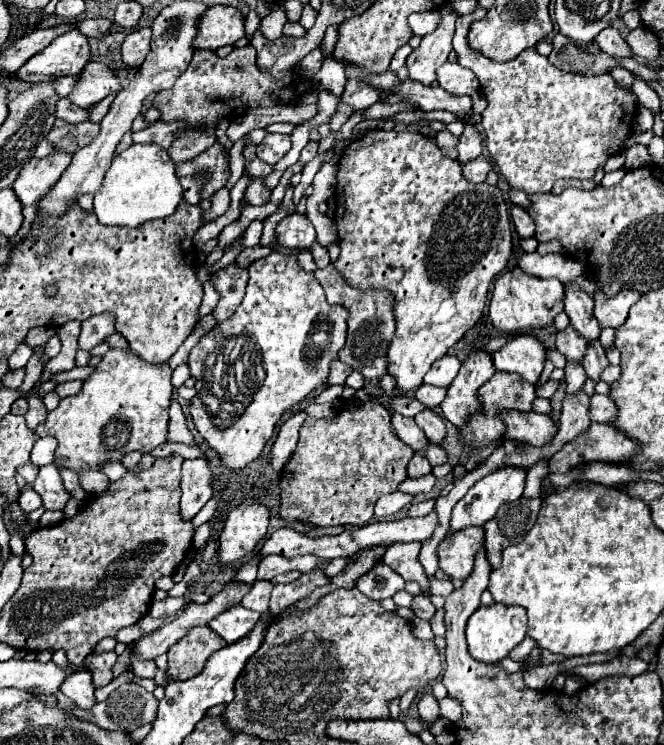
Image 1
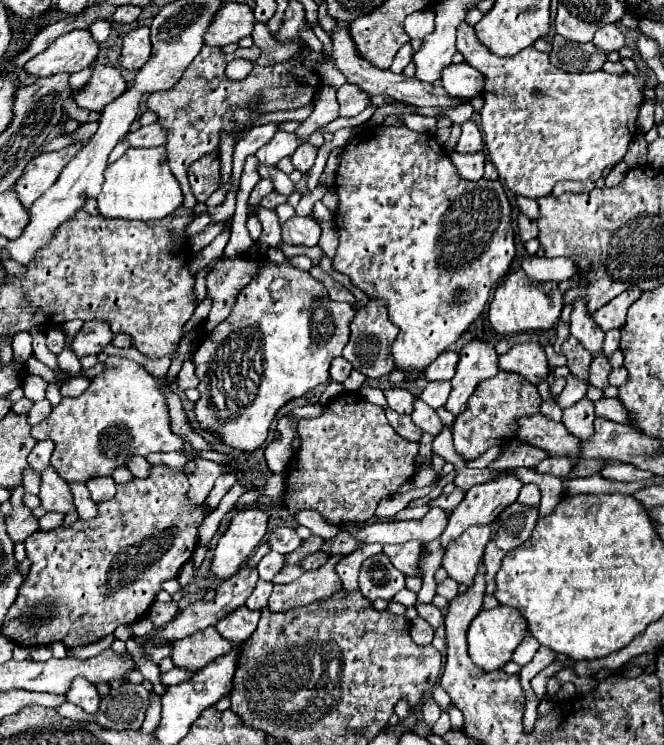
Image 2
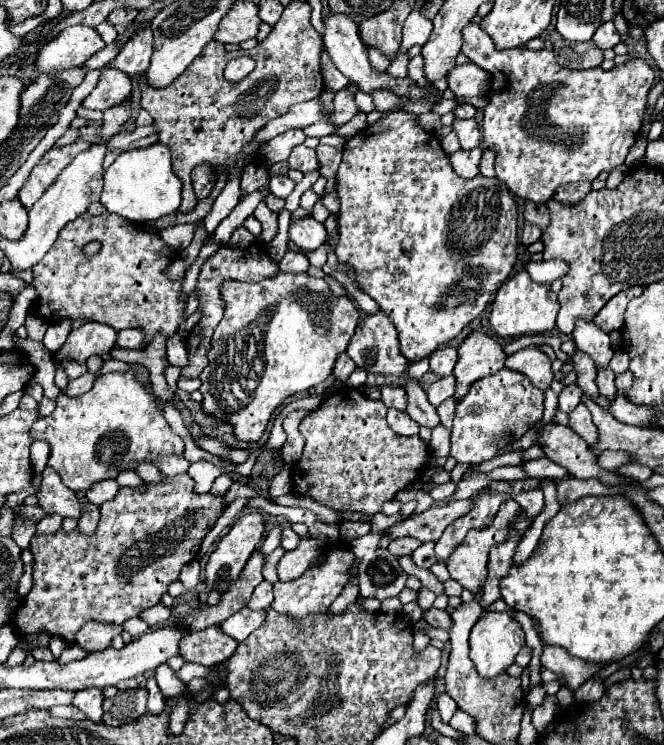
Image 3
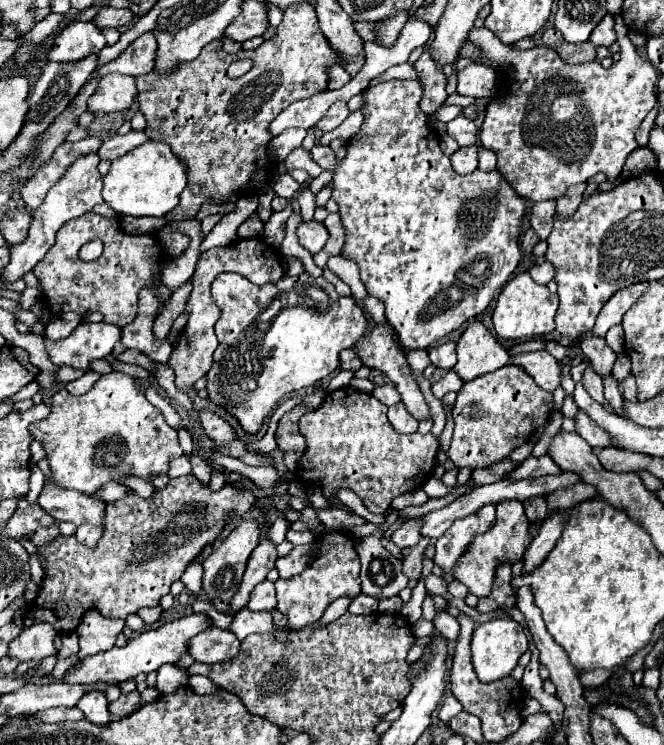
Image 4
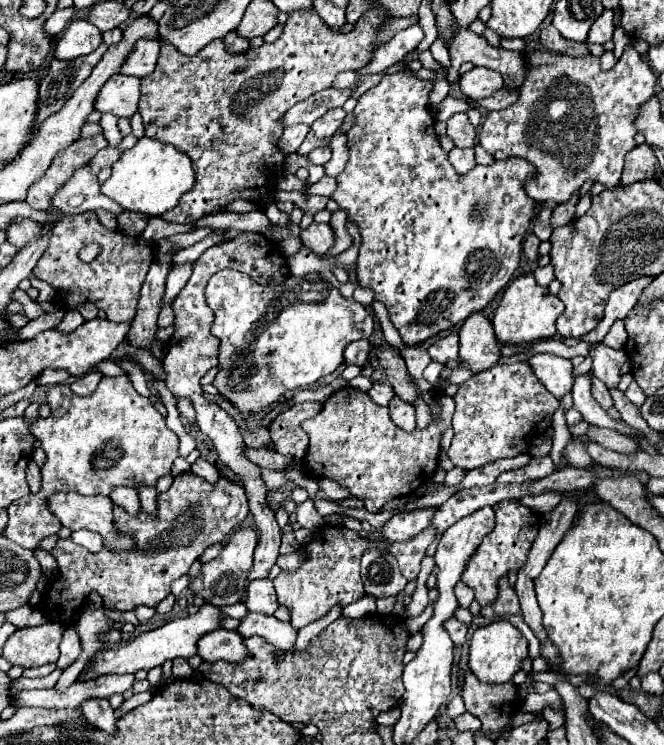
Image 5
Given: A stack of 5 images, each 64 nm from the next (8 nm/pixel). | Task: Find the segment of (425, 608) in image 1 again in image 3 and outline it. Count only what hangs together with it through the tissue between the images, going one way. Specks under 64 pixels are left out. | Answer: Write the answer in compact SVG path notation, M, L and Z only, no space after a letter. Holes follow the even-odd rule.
M432 606L430 610L424 610L422 618L434 628L444 628L444 630L450 628L450 616L446 614L446 610L438 610L438 608Z

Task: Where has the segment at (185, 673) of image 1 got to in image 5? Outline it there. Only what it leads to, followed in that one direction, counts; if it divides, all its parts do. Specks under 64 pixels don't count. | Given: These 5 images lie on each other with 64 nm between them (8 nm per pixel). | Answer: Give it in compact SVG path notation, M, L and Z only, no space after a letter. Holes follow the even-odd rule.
M212 630L208 634L204 634L198 642L198 656L204 662L218 662L218 660L226 660L226 662L240 662L246 656L246 648L244 648L244 638L234 632L234 630Z

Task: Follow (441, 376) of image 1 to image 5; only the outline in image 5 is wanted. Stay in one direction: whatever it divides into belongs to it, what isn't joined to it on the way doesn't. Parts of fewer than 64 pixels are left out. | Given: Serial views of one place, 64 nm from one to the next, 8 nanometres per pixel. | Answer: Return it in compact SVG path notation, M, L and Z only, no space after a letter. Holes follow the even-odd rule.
M450 334L446 338L440 338L436 340L430 348L428 348L428 354L432 360L440 362L440 364L446 364L448 360L454 360L458 358L458 334Z

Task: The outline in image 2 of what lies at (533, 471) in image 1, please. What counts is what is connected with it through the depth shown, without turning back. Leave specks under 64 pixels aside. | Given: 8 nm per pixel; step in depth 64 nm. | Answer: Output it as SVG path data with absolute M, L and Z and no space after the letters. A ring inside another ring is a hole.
M524 484L520 496L518 496L518 502L526 504L526 506L532 506L532 504L538 504L540 502L540 488L536 484Z

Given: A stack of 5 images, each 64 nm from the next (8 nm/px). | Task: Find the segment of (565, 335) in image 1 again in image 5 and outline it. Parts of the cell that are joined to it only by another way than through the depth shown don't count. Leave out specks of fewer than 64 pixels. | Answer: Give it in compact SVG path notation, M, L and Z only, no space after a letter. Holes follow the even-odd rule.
M592 374L592 396L598 404L602 404L602 408L612 406L612 398L610 398L610 392L608 392L606 384L602 380L598 380L594 374Z

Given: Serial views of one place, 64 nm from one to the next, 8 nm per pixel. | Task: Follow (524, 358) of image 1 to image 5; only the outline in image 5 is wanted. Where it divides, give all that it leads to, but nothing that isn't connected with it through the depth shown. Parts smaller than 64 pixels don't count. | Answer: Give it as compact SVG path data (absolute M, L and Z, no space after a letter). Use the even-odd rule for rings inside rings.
M534 354L528 358L528 364L544 388L556 398L562 398L568 390L572 390L574 378L570 360L554 354Z

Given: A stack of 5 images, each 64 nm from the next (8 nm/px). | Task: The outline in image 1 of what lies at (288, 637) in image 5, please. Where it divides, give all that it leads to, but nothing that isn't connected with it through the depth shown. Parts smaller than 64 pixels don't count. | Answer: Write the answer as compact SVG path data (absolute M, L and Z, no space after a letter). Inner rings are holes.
M234 606L234 608L228 608L226 612L218 614L216 618L212 618L208 622L208 626L220 638L224 638L228 644L232 644L232 642L238 642L242 636L246 636L254 628L258 618L260 618L258 612L246 610L242 606Z

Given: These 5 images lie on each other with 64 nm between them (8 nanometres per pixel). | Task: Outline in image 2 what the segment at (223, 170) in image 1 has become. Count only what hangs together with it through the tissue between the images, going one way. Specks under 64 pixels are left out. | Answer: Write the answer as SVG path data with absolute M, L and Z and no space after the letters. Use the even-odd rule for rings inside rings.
M218 152L202 156L202 160L192 162L188 168L190 186L196 192L198 202L206 202L206 198L220 186L220 158Z

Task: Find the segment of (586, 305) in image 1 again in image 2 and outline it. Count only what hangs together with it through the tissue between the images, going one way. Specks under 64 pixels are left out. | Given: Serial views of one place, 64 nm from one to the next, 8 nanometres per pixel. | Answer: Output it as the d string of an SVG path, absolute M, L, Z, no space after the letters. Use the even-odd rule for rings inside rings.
M578 296L574 300L574 308L572 308L572 314L570 314L570 334L576 336L580 340L580 344L584 344L584 348L594 354L594 352L602 352L604 332L592 320L586 304L588 302L586 302L584 296Z

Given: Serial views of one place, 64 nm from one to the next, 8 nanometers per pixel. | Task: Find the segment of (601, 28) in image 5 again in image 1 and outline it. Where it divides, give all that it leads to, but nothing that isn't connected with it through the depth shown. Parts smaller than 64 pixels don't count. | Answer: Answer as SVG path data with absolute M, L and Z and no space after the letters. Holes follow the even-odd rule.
M612 26L604 28L604 32L600 32L600 36L596 36L596 42L598 42L600 50L604 50L606 54L610 54L614 58L634 58L630 46L624 42L620 32Z

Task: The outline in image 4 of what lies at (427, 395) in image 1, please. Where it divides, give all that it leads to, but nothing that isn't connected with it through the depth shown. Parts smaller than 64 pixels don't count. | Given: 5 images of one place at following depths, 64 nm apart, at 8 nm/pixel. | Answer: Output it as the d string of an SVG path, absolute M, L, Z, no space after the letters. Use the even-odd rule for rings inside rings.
M452 370L452 372L446 372L446 376L442 376L436 384L432 384L432 394L442 400L448 392L458 392L462 388L462 378Z

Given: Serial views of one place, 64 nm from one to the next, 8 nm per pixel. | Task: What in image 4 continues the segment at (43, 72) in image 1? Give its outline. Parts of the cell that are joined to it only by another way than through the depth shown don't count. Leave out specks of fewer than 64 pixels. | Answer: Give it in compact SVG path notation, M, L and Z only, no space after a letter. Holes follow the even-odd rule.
M70 22L56 36L46 58L50 62L76 62L104 48L104 36L90 22Z

